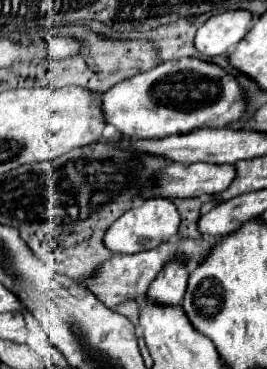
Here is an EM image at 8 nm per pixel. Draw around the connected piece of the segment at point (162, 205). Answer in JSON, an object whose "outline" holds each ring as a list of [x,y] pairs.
{"outline":[[[148,199],[148,201],[136,203],[130,211],[126,211],[120,219],[112,223],[112,227],[104,235],[104,245],[110,251],[134,255],[168,241],[172,235],[178,233],[178,225],[180,225],[180,215],[170,199]]]}

